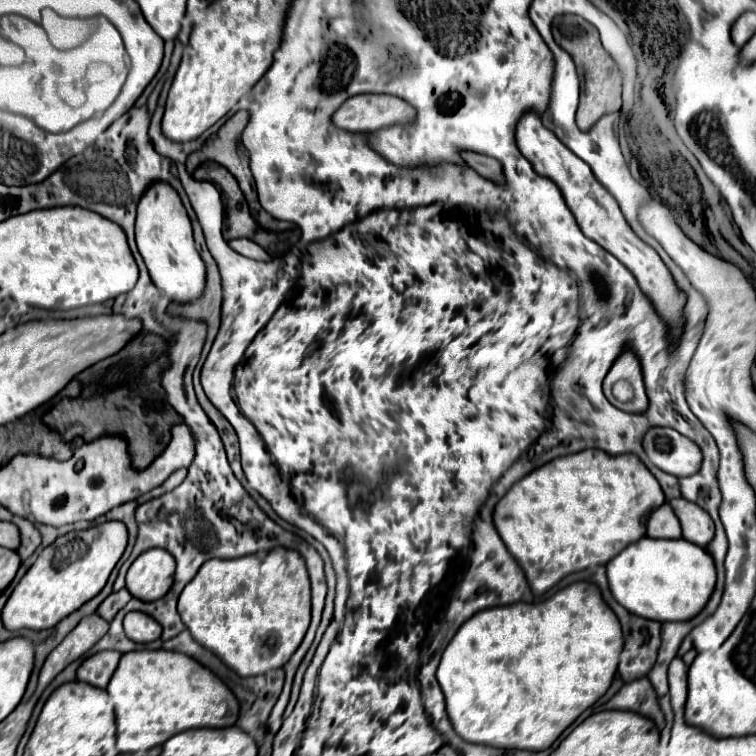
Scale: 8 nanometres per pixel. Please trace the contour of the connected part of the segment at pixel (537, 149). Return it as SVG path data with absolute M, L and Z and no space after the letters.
M533 110L525 112L519 118L515 136L517 136L517 146L519 146L521 154L533 164L535 172L551 178L559 186L559 190L565 196L565 202L567 202L569 210L573 212L583 234L587 238L595 240L615 258L619 258L635 274L643 292L647 292L647 296L653 300L659 316L663 316L671 324L673 338L677 338L681 332L681 322L683 322L683 304L685 304L683 292L679 292L675 288L675 282L671 280L671 274L669 274L667 266L663 264L663 260L659 258L659 254L635 236L635 232L623 218L617 200L597 182L589 164L583 162L577 154L573 154L549 128L545 128L541 122L541 116L537 116Z

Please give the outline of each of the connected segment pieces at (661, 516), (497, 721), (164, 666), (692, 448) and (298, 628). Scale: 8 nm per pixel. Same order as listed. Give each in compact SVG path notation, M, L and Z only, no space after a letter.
M669 504L659 506L647 520L647 536L651 538L681 538L681 524Z
M575 582L539 604L519 602L487 608L457 630L437 668L437 680L447 700L447 716L455 732L467 742L547 750L569 724L609 690L621 648L621 624L593 582Z
M135 650L123 654L107 692L115 702L119 752L151 750L189 728L233 726L239 716L235 694L209 668L181 652Z
M649 428L643 436L643 448L657 468L677 478L695 474L703 460L699 446L673 428Z
M277 548L269 552L257 552L235 560L209 560L197 572L197 576L185 586L179 596L179 614L191 632L191 636L213 654L217 654L231 670L241 678L259 676L267 670L281 668L299 648L309 622L311 622L311 582L305 568L305 560L295 550Z

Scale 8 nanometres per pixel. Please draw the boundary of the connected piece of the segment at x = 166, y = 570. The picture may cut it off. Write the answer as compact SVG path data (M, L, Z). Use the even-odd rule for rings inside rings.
M153 548L143 552L127 572L127 590L145 602L155 602L173 586L175 558L163 550Z

